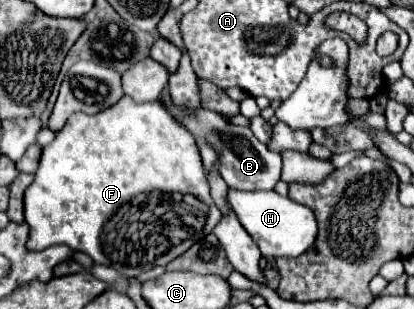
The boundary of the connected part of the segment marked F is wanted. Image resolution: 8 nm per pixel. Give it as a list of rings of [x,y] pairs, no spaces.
[[[127,95],[95,115],[71,115],[55,141],[43,147],[35,179],[25,191],[25,221],[31,227],[29,249],[67,245],[87,253],[97,265],[113,267],[123,277],[167,265],[211,233],[219,219],[221,211],[211,199],[193,133],[183,129],[161,101],[135,103]]]

